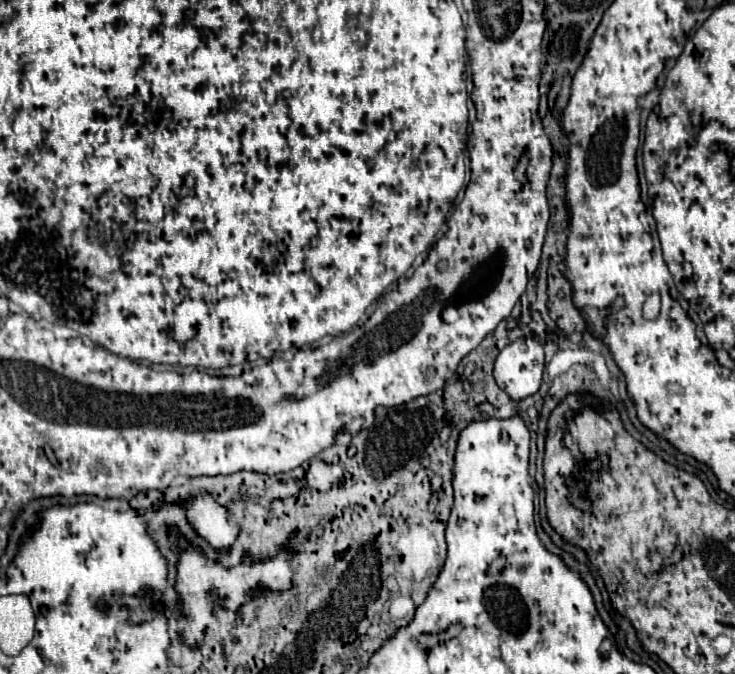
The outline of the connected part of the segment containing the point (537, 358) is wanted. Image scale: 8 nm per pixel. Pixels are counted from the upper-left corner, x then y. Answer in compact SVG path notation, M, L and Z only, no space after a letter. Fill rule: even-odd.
M519 338L499 352L493 376L501 390L513 400L521 400L539 390L543 368L543 346L535 340Z

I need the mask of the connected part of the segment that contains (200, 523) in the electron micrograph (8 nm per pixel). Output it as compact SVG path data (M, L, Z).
M201 492L187 508L187 518L193 528L215 548L225 550L237 538L237 528L229 526L227 510L219 506L209 494Z

